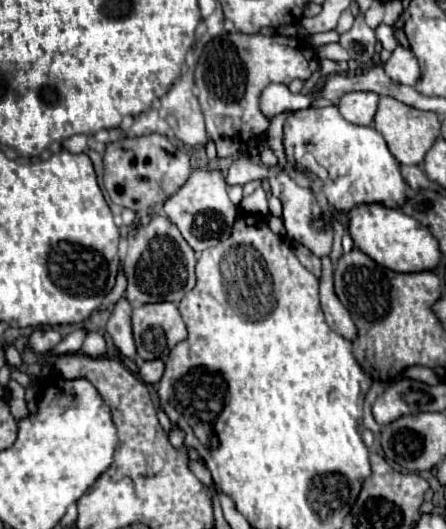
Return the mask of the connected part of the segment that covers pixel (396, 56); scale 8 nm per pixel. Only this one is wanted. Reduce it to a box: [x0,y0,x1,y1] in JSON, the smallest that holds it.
[385,45,421,85]

